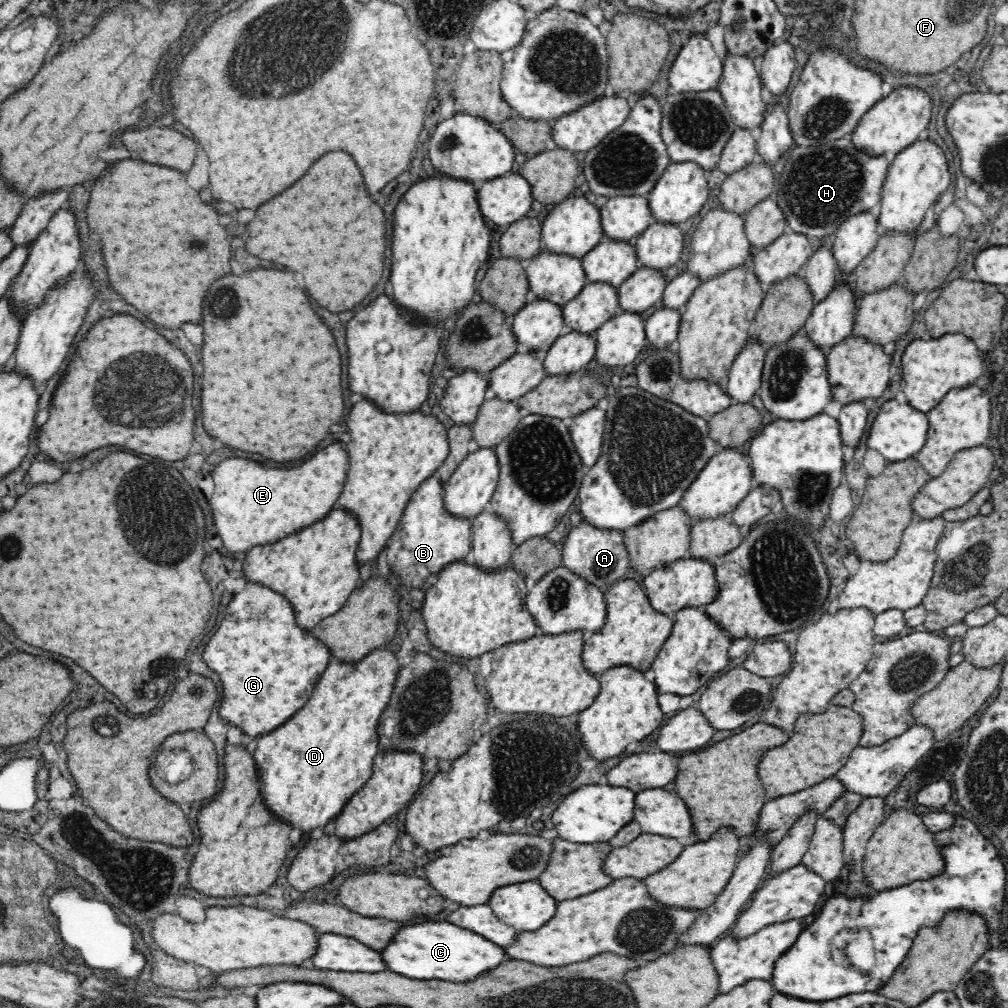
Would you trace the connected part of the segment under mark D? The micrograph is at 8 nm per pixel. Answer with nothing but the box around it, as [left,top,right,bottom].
[253,644,400,835]

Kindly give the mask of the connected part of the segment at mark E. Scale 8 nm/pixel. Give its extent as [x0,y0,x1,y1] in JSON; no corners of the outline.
[210,444,348,552]

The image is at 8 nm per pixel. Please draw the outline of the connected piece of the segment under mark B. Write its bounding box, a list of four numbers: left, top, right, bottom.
[383,475,475,592]

